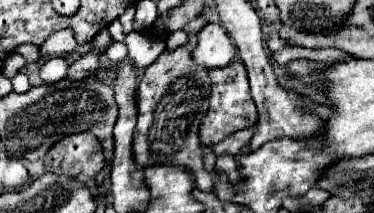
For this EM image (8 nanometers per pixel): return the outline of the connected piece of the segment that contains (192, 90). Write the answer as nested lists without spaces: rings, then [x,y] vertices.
[[[199,16],[191,20],[185,30],[189,32],[189,42],[175,52],[161,54],[141,76],[137,88],[137,128],[133,134],[133,160],[137,166],[187,166],[193,174],[203,172],[203,148],[199,144],[199,122],[207,112],[209,104],[209,76],[207,68],[191,60],[191,48],[195,34],[207,24],[207,18]]]

